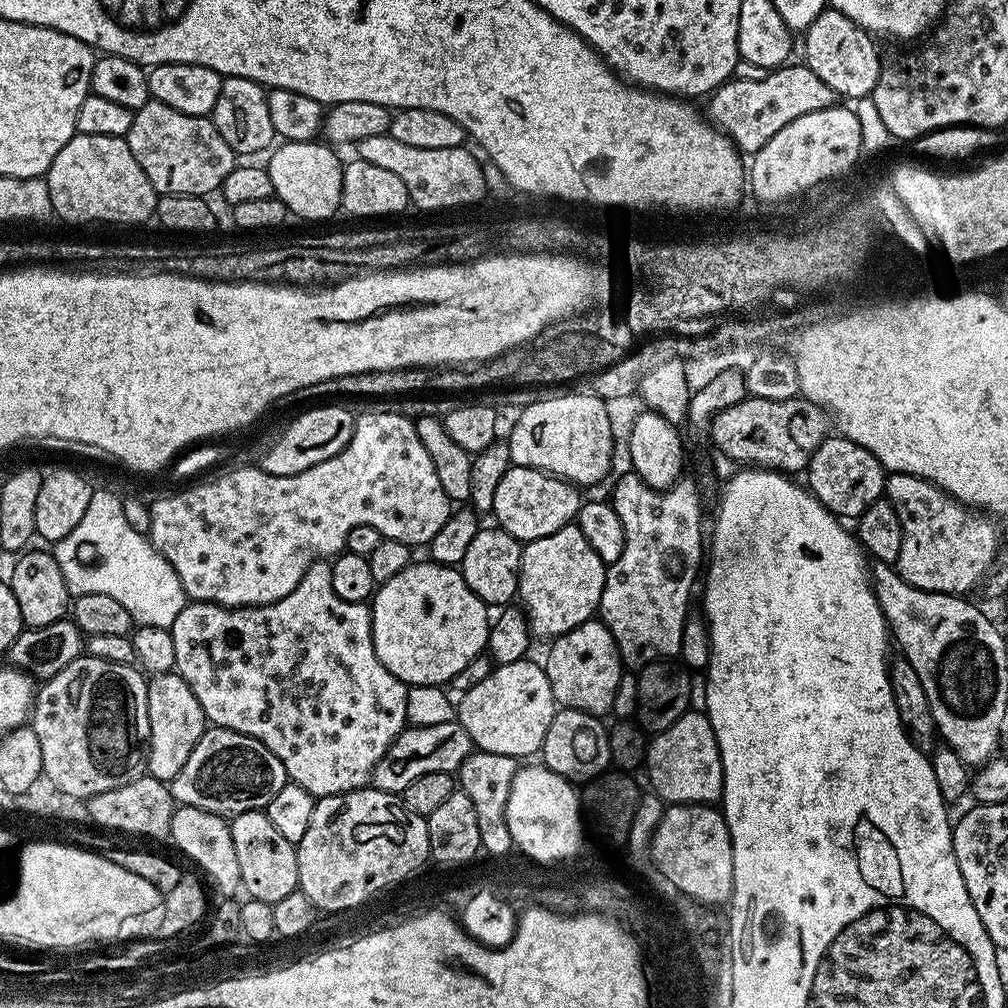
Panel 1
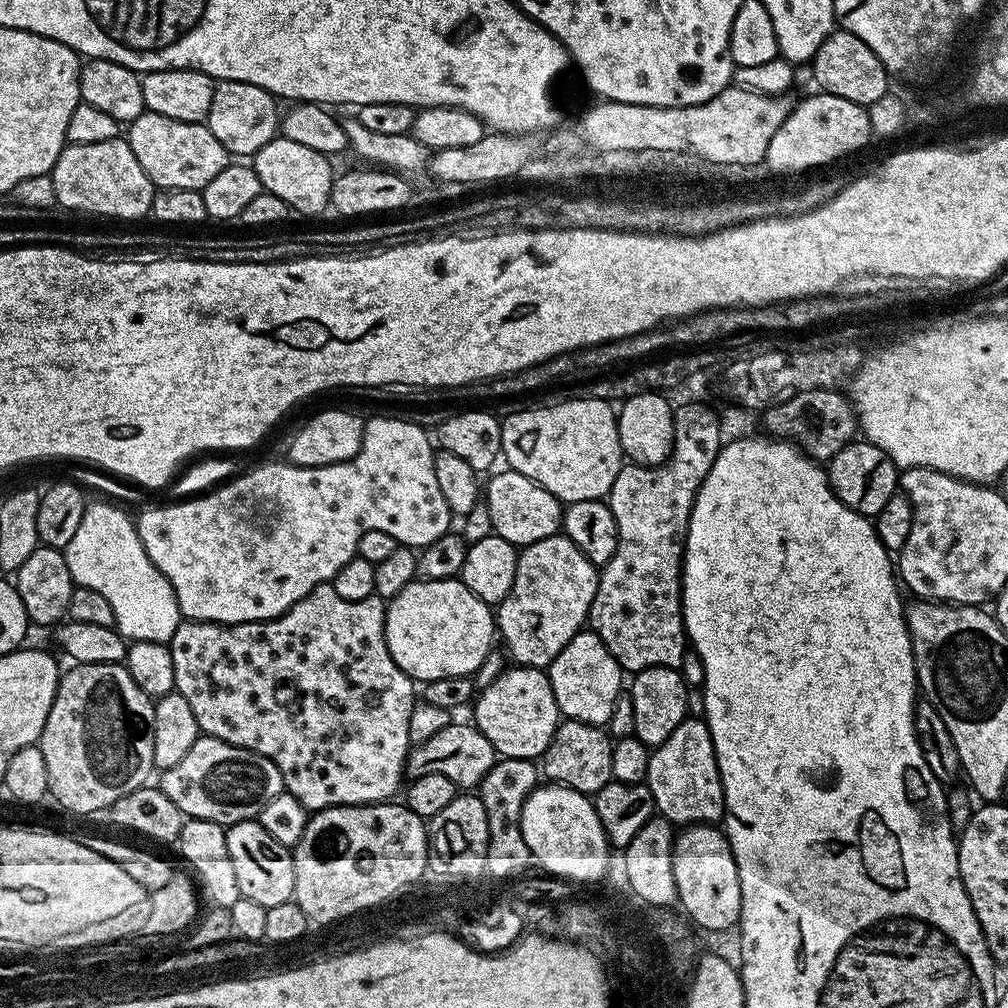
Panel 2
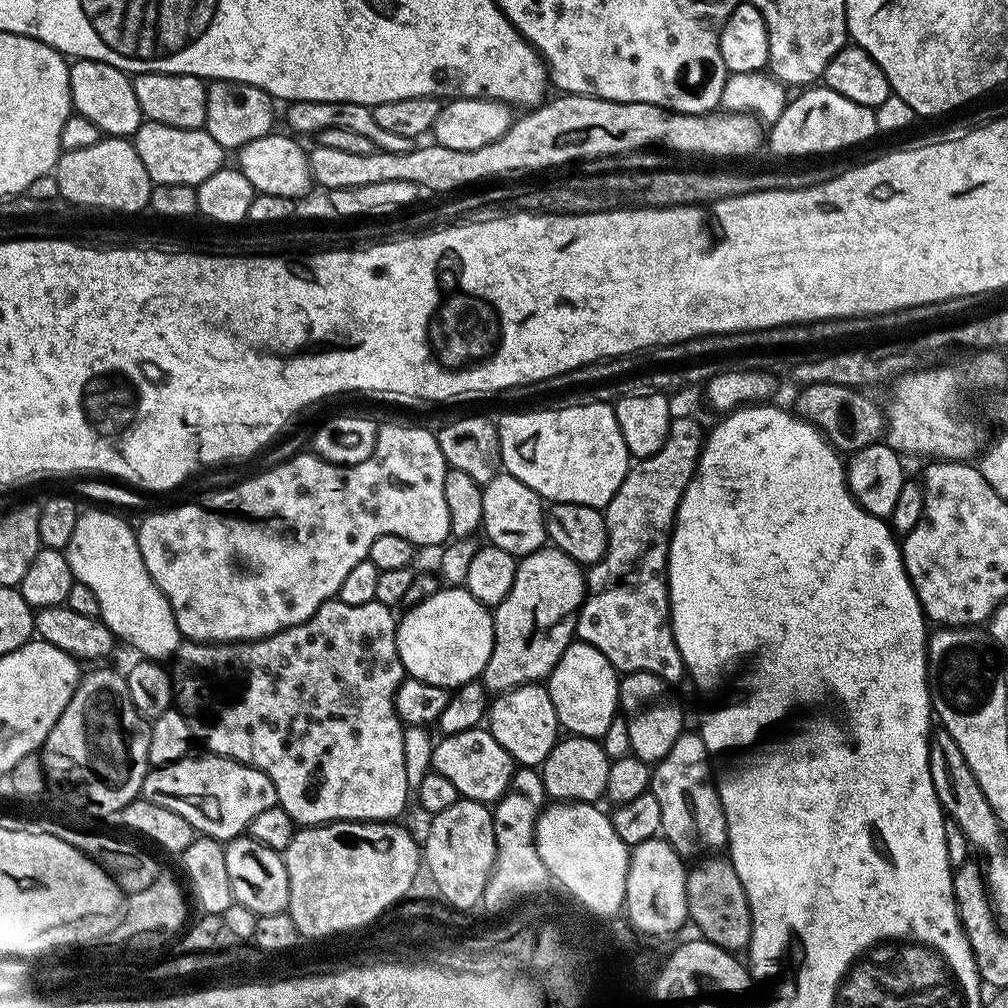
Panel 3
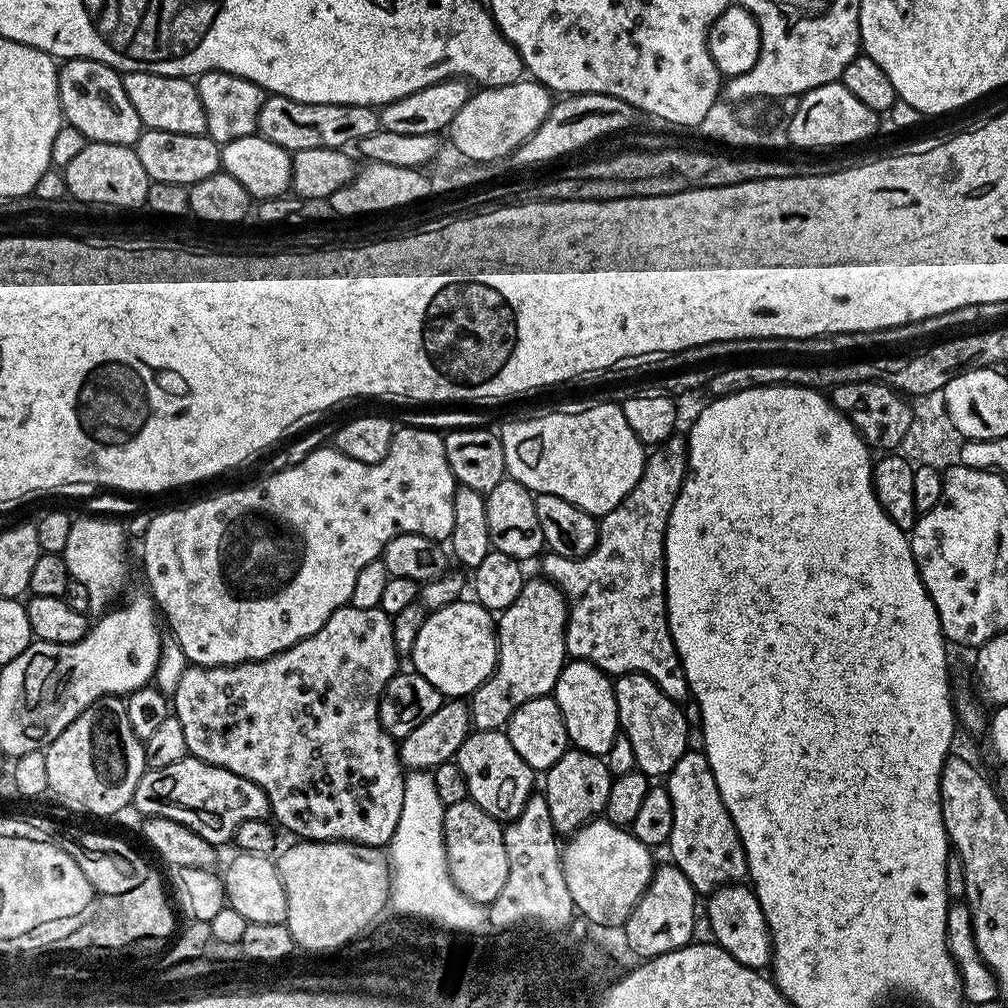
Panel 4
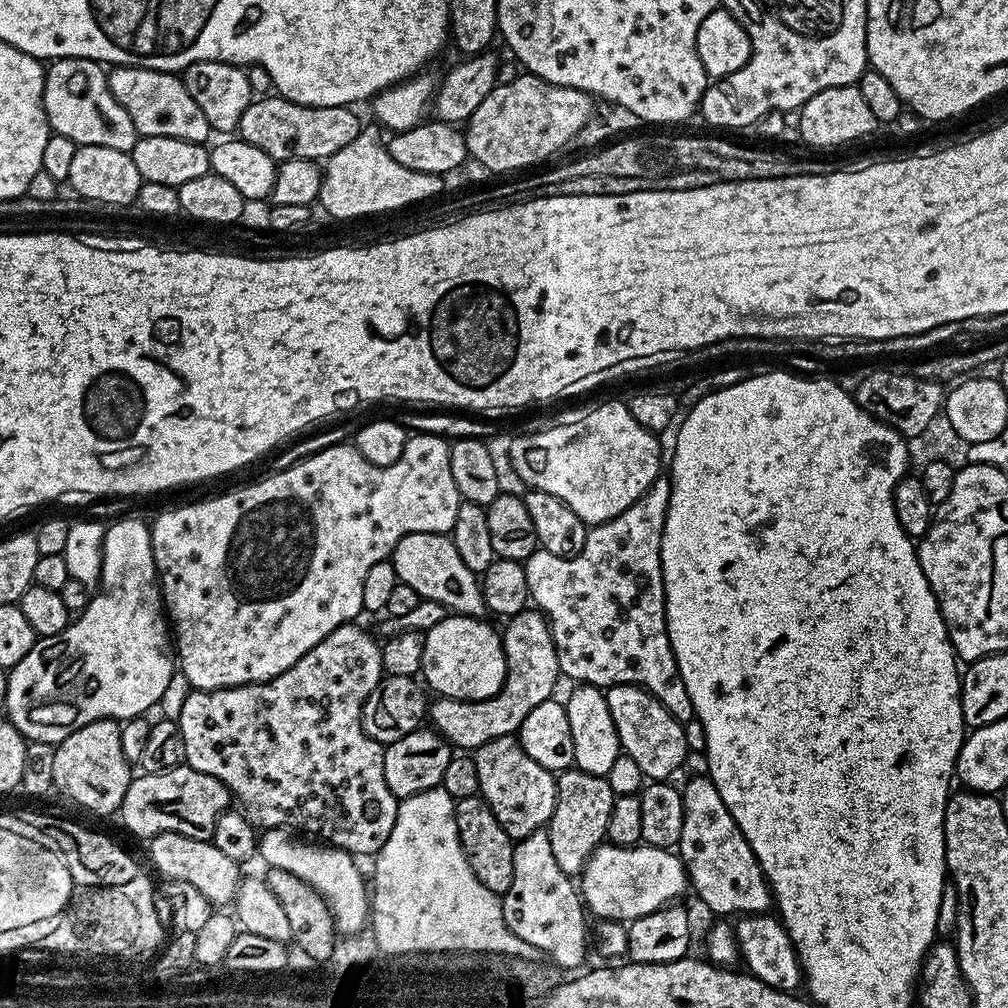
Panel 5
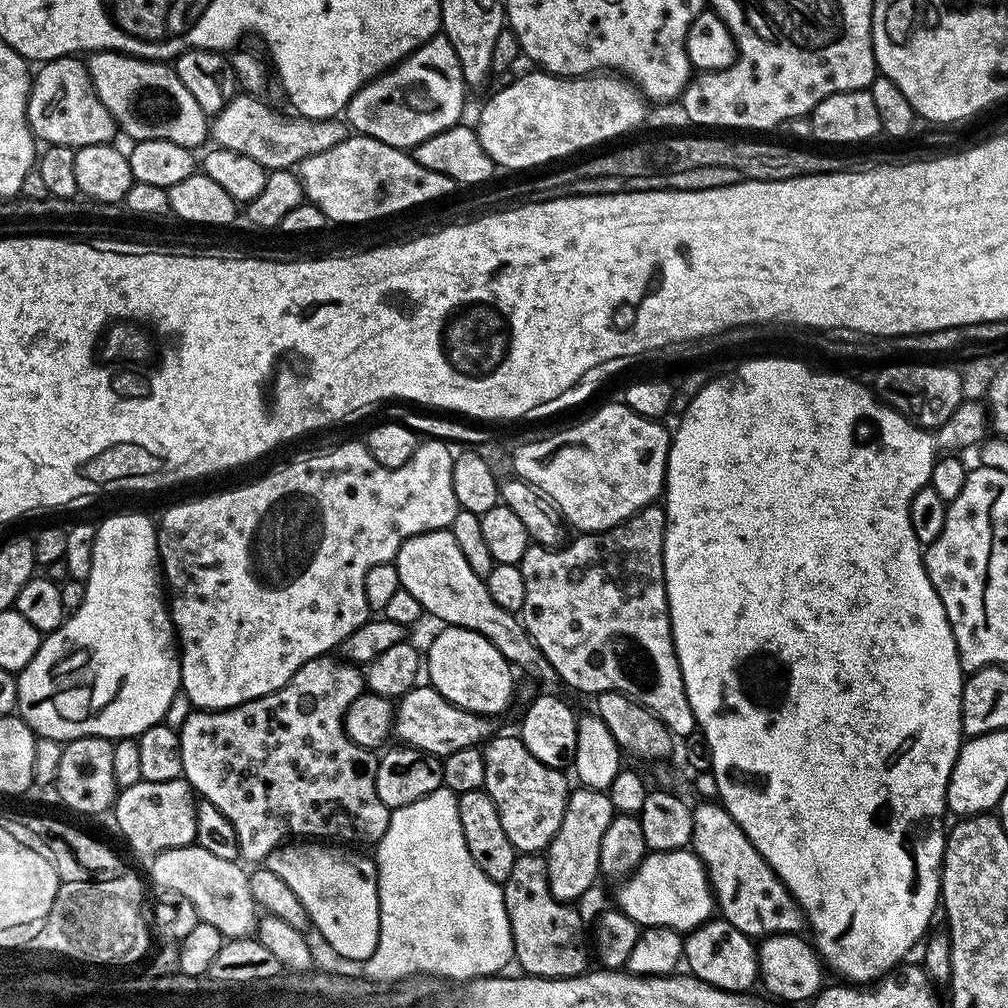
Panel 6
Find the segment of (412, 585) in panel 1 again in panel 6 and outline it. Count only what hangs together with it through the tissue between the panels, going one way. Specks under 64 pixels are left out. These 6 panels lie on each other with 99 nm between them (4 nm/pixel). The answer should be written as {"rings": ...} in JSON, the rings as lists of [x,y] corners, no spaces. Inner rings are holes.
{"rings":[[[444,626],[432,640],[428,652],[426,648],[427,683],[442,694],[454,706],[470,710],[479,716],[500,718],[500,715],[512,704],[512,691],[516,684],[512,681],[513,665],[482,634],[474,630]]]}

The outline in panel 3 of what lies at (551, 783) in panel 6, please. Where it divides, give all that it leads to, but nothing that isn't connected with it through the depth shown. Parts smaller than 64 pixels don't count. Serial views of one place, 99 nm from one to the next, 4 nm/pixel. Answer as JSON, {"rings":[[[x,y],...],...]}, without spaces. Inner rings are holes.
{"rings":[[[484,726],[437,739],[432,749],[431,771],[446,774],[463,799],[477,800],[489,806],[504,797],[517,767],[516,761],[501,746],[498,738],[494,738],[494,734]]]}

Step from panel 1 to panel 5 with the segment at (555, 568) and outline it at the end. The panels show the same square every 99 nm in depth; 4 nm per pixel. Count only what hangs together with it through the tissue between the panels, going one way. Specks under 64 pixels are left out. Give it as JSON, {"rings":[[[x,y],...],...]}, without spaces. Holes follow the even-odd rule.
{"rings":[[[539,610],[519,612],[505,624],[508,625],[502,628],[502,639],[508,673],[504,679],[502,690],[498,690],[498,694],[494,694],[485,700],[451,700],[448,696],[440,696],[429,703],[426,716],[431,727],[439,732],[440,737],[448,741],[453,749],[475,750],[486,746],[486,742],[494,742],[494,738],[519,733],[522,722],[526,722],[526,714],[530,714],[530,710],[534,710],[534,706],[542,706],[542,702],[553,699],[555,692],[552,691],[555,690],[556,683],[562,680],[548,619]]]}

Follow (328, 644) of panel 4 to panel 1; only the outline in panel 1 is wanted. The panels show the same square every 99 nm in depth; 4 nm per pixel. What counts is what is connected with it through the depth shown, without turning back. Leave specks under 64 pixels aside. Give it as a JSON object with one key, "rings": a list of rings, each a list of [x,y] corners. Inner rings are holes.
{"rings":[[[327,559],[317,560],[302,574],[298,586],[286,594],[286,598],[278,598],[278,602],[259,604],[253,608],[227,608],[221,604],[211,604],[201,600],[193,600],[185,603],[180,609],[178,618],[170,625],[170,631],[174,638],[174,662],[175,671],[194,690],[194,698],[198,698],[198,706],[202,706],[205,721],[209,725],[225,728],[226,730],[238,730],[238,734],[246,734],[250,738],[258,738],[278,762],[286,770],[291,783],[302,786],[314,797],[337,796],[343,792],[349,792],[355,788],[363,788],[371,781],[374,766],[386,754],[386,750],[394,742],[394,738],[404,731],[408,724],[406,718],[406,694],[409,685],[403,684],[382,662],[378,662],[378,654],[374,650],[374,638],[372,637],[372,609],[367,603],[346,602],[346,598],[338,598],[334,594],[334,586],[330,582],[331,563]]]}

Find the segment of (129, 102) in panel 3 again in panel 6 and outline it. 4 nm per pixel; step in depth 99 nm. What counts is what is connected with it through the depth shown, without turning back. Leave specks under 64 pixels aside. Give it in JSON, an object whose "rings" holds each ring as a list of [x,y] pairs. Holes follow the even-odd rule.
{"rings":[[[69,54],[59,56],[53,60],[45,60],[35,69],[32,78],[32,89],[28,95],[28,125],[37,141],[45,145],[57,144],[67,148],[85,148],[95,144],[111,144],[118,136],[118,129],[110,110],[102,106],[102,98],[92,85],[92,79],[88,76],[88,65],[79,55]]]}

